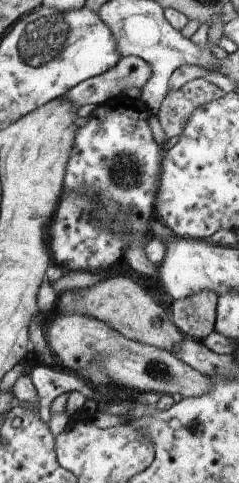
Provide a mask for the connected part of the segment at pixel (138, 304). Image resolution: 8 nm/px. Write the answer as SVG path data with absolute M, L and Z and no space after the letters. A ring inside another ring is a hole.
M112 274L93 286L67 290L58 297L56 307L61 315L81 314L87 318L97 318L124 338L169 352L174 352L174 347L186 337L174 326L167 310L155 296L129 276Z

